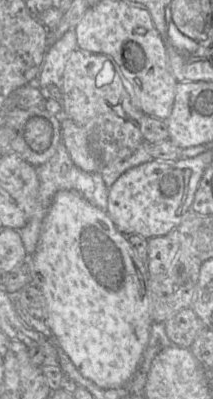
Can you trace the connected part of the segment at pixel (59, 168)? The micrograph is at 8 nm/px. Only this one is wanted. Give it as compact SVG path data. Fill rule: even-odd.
M60 141L56 153L46 163L35 167L39 180L39 190L35 211L28 223L17 230L28 256L32 256L38 246L43 220L52 204L53 198L60 190L75 191L84 197L89 203L106 211L108 205L109 189L105 185L100 171L86 172L77 167L70 158L66 146Z

